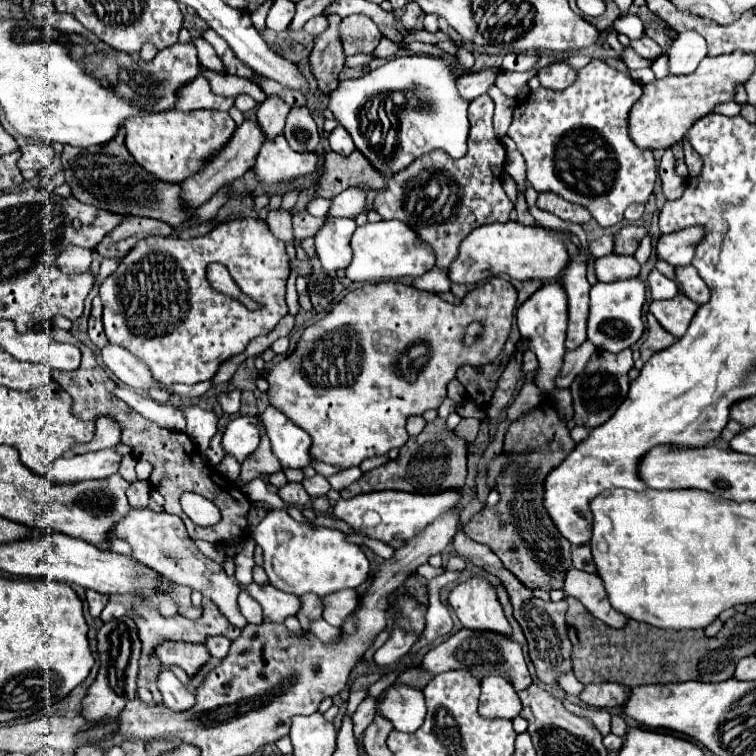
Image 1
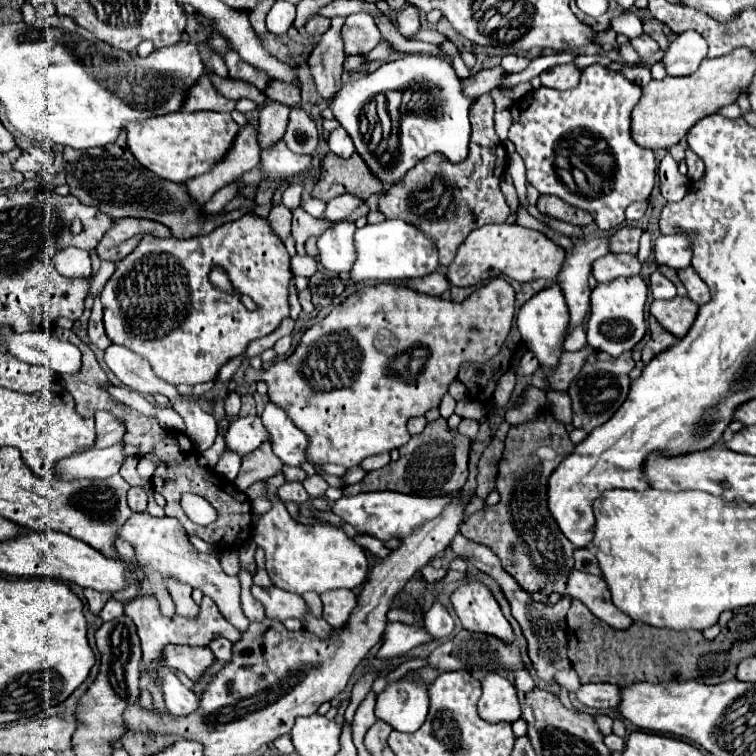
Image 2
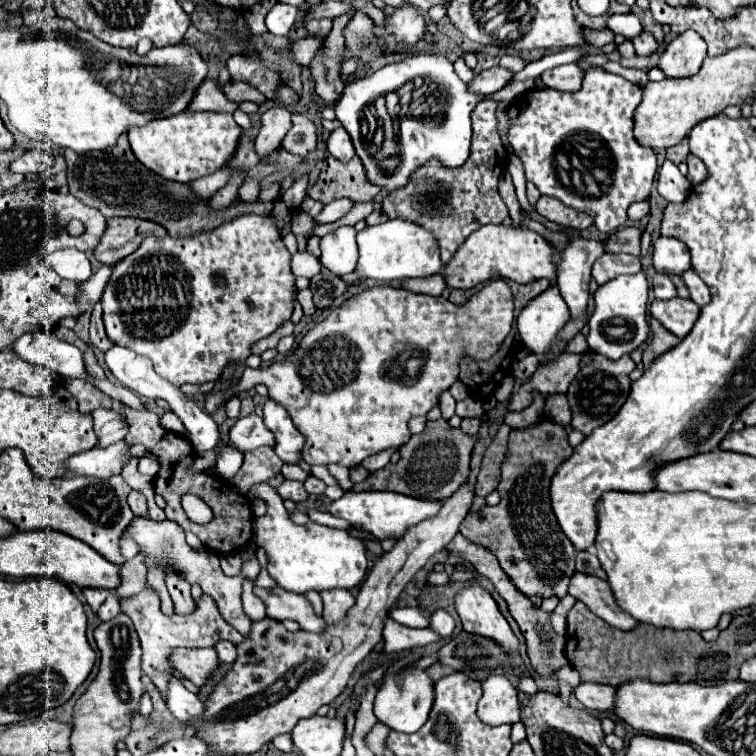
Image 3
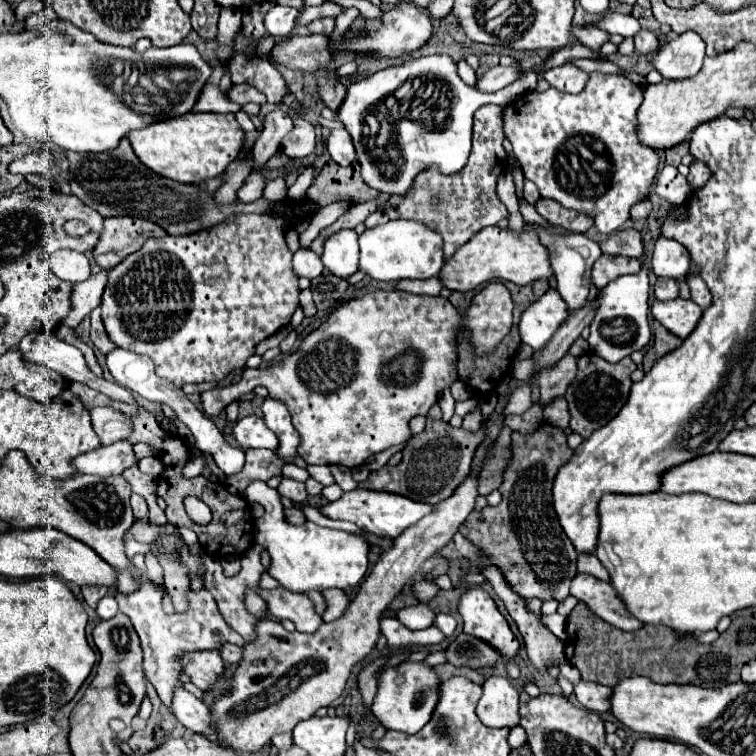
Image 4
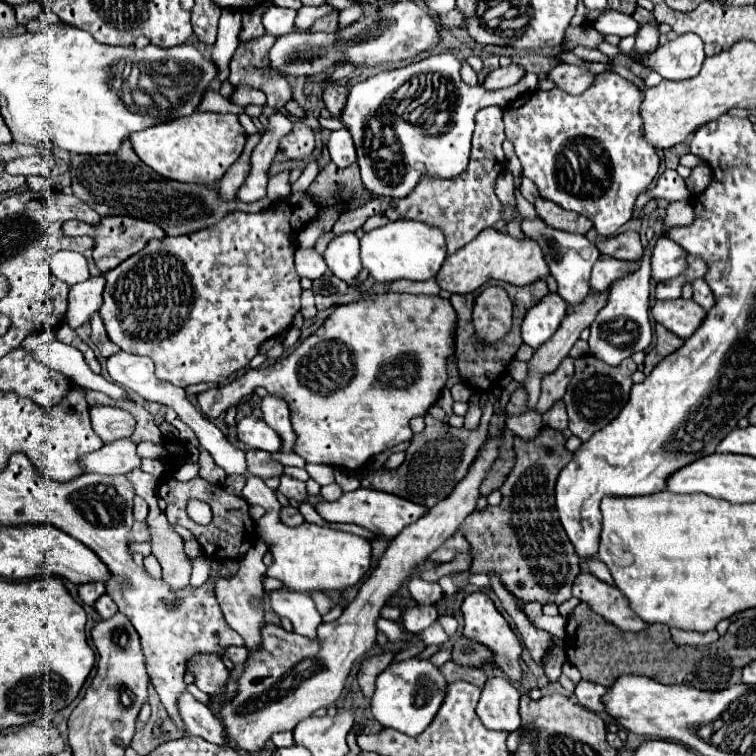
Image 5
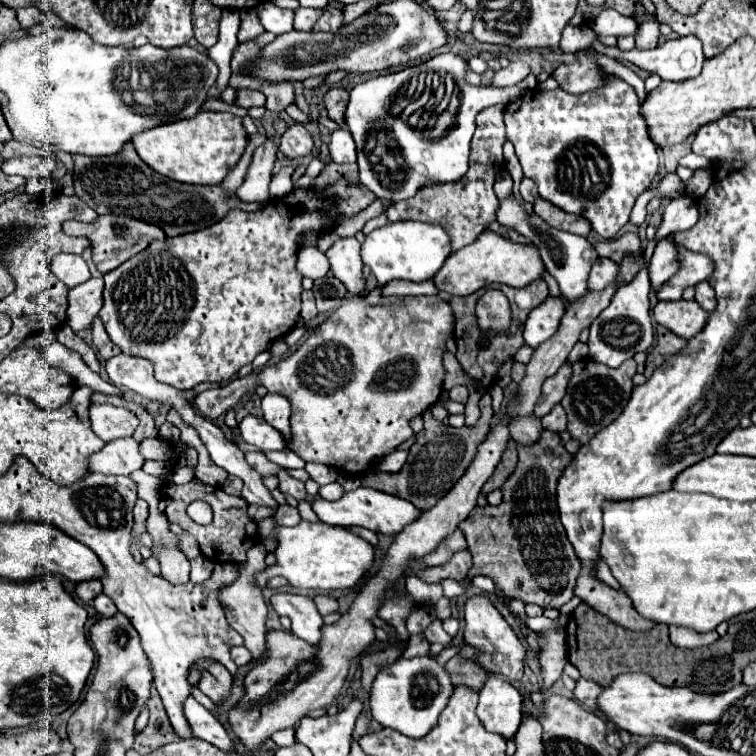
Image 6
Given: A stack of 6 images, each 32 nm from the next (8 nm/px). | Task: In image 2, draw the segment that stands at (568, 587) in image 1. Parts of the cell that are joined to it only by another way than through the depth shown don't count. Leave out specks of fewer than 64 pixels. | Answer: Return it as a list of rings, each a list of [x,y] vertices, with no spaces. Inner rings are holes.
[[[572,570],[568,574],[568,588],[566,594],[580,600],[596,618],[604,620],[612,628],[628,628],[632,624],[632,618],[614,608],[610,600],[610,592],[606,588],[606,582],[600,576]]]

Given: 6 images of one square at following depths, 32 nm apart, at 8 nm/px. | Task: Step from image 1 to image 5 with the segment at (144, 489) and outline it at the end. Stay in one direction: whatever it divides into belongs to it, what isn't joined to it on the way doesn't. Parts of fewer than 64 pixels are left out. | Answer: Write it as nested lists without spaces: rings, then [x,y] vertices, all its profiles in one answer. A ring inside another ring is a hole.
[[[134,496],[134,520],[144,522],[146,516],[148,516],[148,504],[140,496]]]

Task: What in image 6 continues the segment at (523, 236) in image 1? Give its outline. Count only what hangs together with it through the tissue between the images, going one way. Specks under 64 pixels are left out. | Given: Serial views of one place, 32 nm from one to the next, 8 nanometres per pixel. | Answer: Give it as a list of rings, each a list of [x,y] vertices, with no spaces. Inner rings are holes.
[[[484,230],[472,244],[448,256],[440,272],[434,276],[434,282],[440,290],[450,292],[452,296],[468,296],[492,282],[524,288],[526,284],[542,278],[544,274],[546,274],[546,266],[534,244],[518,244],[492,230]]]

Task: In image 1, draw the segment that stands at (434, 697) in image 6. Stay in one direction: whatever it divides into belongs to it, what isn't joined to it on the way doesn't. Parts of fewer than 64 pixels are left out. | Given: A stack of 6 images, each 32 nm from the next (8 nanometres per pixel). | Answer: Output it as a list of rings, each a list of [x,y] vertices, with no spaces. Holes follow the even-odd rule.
[[[392,686],[378,706],[378,714],[380,712],[394,724],[396,730],[416,732],[426,716],[424,694],[410,686]]]

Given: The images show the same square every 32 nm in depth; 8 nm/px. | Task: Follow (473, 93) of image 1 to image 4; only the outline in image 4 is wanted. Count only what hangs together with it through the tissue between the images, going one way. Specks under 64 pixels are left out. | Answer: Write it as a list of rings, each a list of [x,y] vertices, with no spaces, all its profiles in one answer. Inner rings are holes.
[[[494,66],[494,68],[486,70],[482,76],[478,76],[474,88],[480,88],[482,92],[496,92],[496,90],[512,84],[516,78],[518,78],[518,70]]]

